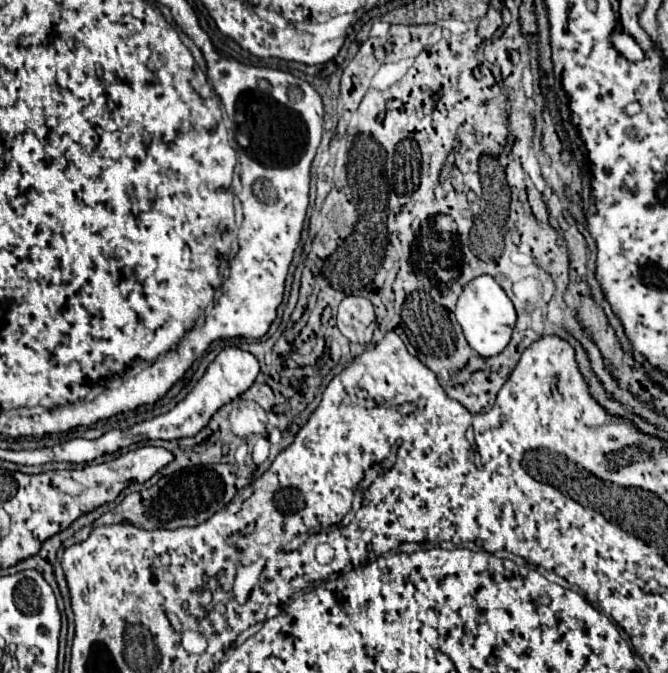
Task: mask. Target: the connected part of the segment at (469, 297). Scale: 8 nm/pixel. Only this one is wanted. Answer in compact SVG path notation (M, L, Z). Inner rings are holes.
M480 275L464 287L456 303L456 319L462 325L464 337L470 343L470 347L478 351L482 357L494 357L502 353L510 343L512 329L516 323L516 309L510 297L504 293L504 289L494 281L494 277Z

